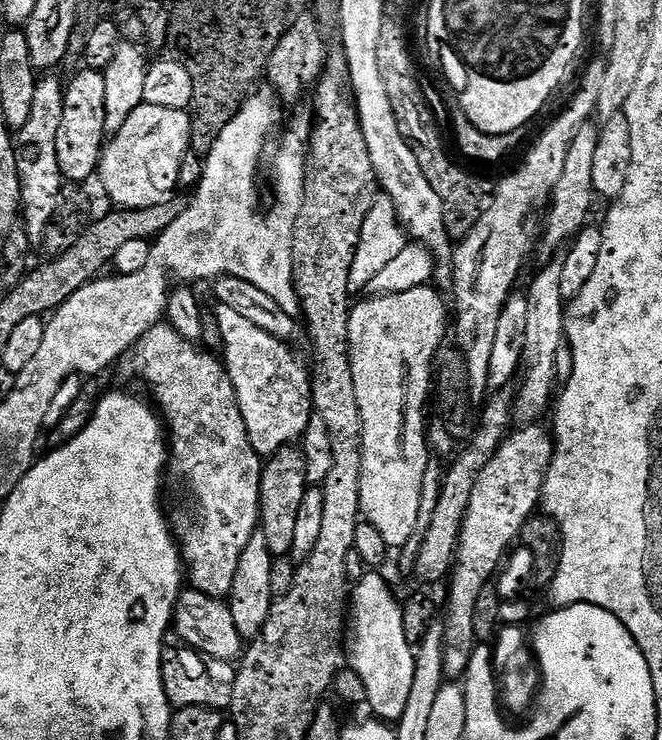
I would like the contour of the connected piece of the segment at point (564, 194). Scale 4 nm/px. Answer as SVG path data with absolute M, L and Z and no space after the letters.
M589 122L581 126L575 134L570 149L566 152L565 165L562 175L550 194L549 210L544 222L544 236L540 246L544 255L554 253L560 246L565 247L577 233L584 230L592 204L596 201L596 193L593 188L592 171L595 157L596 144L599 129L595 123Z

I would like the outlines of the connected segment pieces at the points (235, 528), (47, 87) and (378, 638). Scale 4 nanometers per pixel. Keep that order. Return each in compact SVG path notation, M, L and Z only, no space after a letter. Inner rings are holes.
M161 322L153 326L133 346L126 357L126 363L128 363L129 374L137 376L152 391L153 397L151 396L151 399L154 401L166 429L168 463L162 481L162 496L166 501L168 527L172 529L172 537L176 539L176 546L180 549L180 558L183 567L186 569L187 583L198 589L202 594L213 596L216 600L224 600L230 594L234 584L234 573L238 570L238 558L242 556L242 550L246 548L246 542L258 530L260 521L260 469L262 467L262 457L256 453L254 446L250 446L250 438L246 434L246 422L242 422L242 410L238 406L234 382L230 382L230 374L227 368L213 353L205 350L199 343L182 338L182 334L178 334L178 330L174 330L167 322Z
M44 74L34 86L34 107L26 126L15 133L16 169L20 179L20 206L22 209L22 227L33 246L44 243L46 226L54 218L54 206L58 206L58 194L65 186L62 170L58 170L58 130L62 127L64 109L65 81L56 74Z
M376 570L365 571L362 579L351 585L346 613L346 664L366 685L371 715L384 722L396 722L404 713L404 699L412 685L414 645L402 630L401 601L396 601L380 574Z

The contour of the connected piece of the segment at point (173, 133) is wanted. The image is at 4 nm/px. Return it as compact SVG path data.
M140 104L130 118L105 143L98 181L117 209L145 208L168 199L177 191L182 158L190 151L191 115L185 110Z

